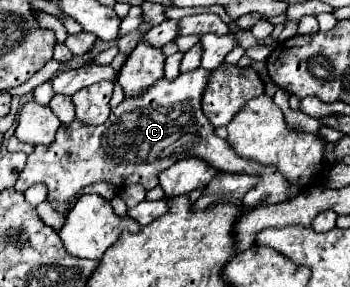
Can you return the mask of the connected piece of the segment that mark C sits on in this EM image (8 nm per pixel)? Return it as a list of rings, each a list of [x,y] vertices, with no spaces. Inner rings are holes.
[[[200,67],[180,73],[174,81],[162,77],[146,93],[142,93],[142,97],[126,97],[118,107],[112,109],[108,121],[102,125],[90,127],[78,123],[76,119],[70,125],[60,125],[54,143],[40,145],[32,155],[28,155],[26,169],[18,177],[16,189],[26,191],[34,183],[44,183],[50,191],[52,207],[64,213],[76,193],[90,183],[108,181],[116,189],[122,185],[128,187],[140,183],[146,189],[152,189],[158,185],[160,171],[184,157],[200,157],[224,173],[258,175],[259,181],[244,196],[243,205],[253,207],[265,203],[265,200],[262,201],[265,195],[270,195],[266,203],[282,203],[296,197],[302,191],[298,185],[286,181],[282,173],[270,169],[270,165],[266,167],[238,157],[234,149],[230,149],[230,143],[214,133],[214,125],[206,119],[200,107],[208,75],[210,71]]]

